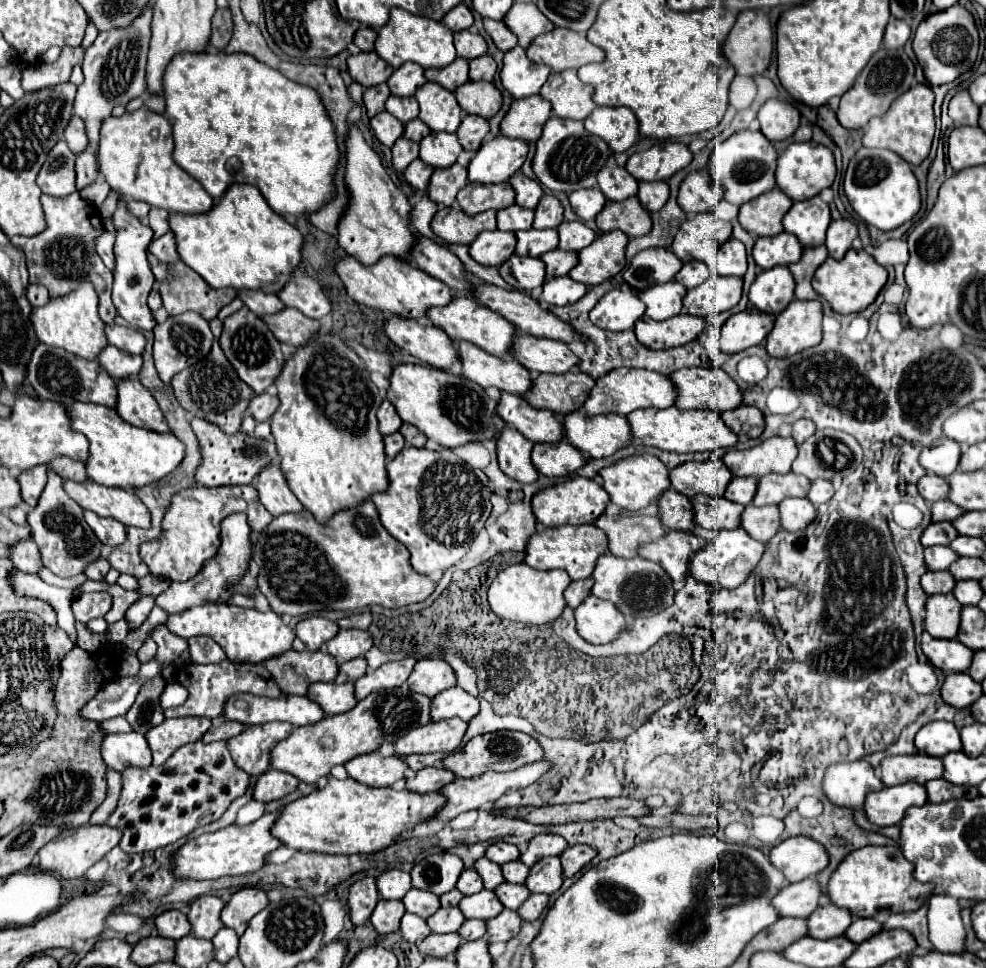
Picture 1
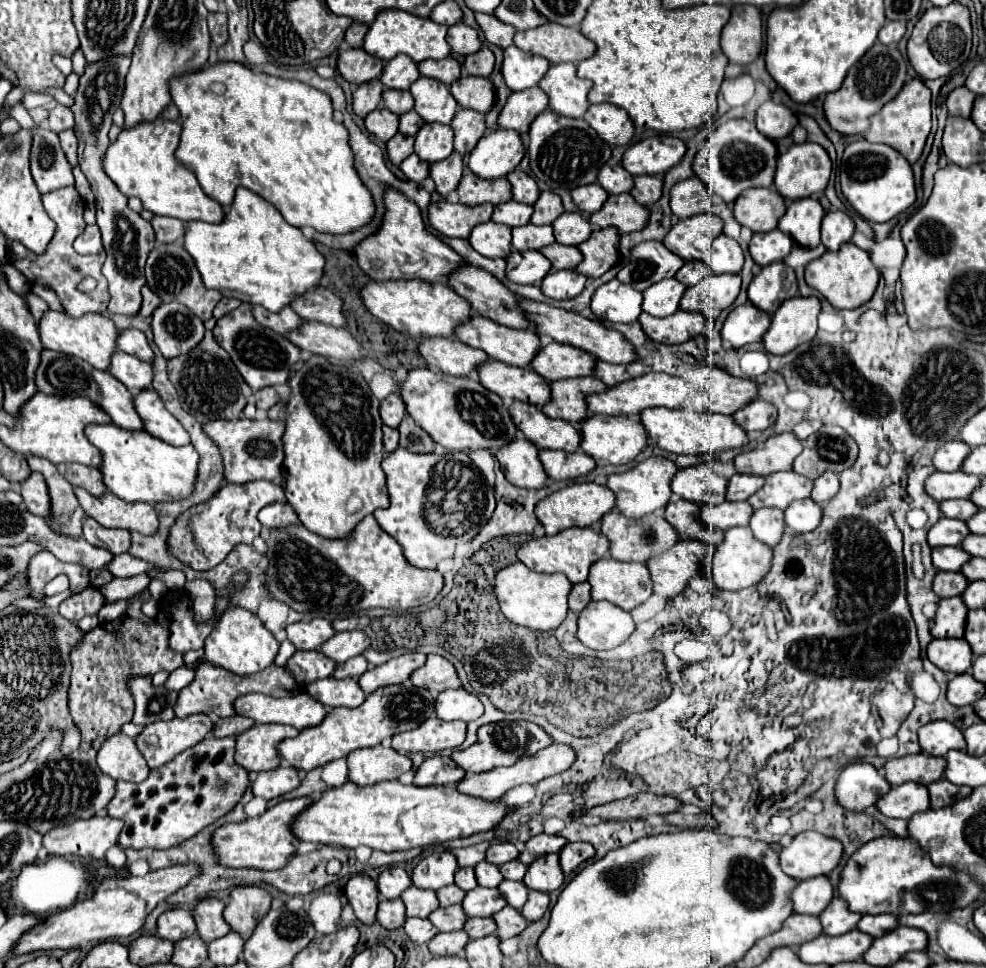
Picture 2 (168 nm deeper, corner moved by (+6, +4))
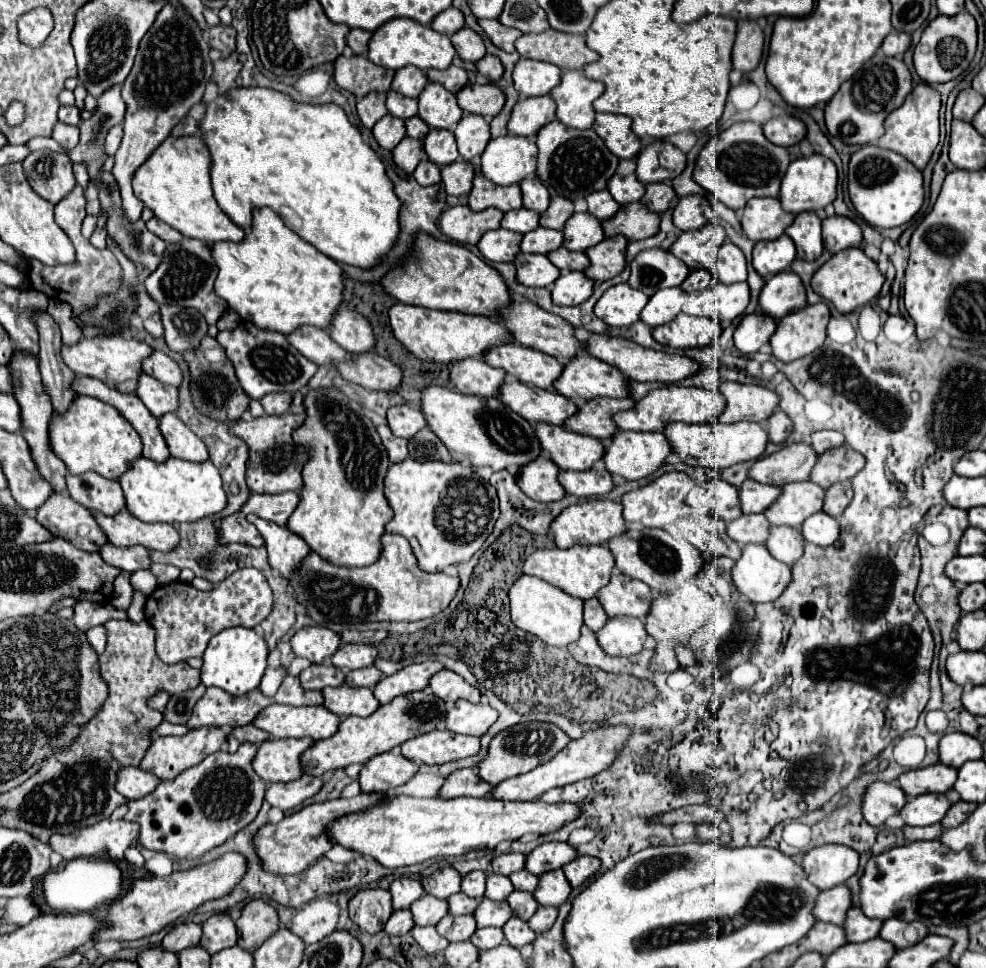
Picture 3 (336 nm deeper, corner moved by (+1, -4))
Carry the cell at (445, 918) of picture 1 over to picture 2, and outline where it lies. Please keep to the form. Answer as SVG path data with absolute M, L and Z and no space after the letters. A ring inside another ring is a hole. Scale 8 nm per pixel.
M449 906L449 908L437 908L433 914L429 914L429 920L439 932L453 932L463 928L467 914L463 912L461 906Z

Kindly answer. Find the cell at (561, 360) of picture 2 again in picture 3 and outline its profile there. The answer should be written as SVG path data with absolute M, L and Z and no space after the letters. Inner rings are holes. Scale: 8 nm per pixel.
M582 354L570 360L556 380L554 388L574 400L574 402L588 402L594 398L628 398L630 396L630 380L614 366L592 358L590 354Z

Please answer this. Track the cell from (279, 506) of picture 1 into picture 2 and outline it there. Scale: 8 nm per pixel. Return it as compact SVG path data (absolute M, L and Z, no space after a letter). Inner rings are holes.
M281 502L281 504L267 504L265 508L261 508L259 522L265 528L283 528L299 522L299 518L293 512L293 508L289 508L289 502Z

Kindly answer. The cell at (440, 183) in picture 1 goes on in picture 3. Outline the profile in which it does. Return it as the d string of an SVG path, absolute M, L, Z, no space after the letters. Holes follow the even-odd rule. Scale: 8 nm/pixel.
M456 160L442 168L442 184L450 196L462 196L472 190L474 166L466 160Z

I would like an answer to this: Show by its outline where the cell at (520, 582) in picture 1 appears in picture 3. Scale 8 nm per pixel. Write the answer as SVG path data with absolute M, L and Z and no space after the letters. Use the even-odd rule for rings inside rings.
M522 574L516 584L510 588L510 612L512 612L512 622L534 636L538 636L544 644L548 646L568 646L580 638L580 628L584 624L582 620L582 606L584 602L578 598L568 596L566 592L558 590L556 586L532 578L528 574Z

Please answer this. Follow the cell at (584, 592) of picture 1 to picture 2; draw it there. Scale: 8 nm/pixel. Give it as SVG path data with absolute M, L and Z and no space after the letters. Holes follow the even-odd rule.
M581 582L581 584L573 586L571 592L569 592L569 610L573 610L575 614L579 614L587 606L587 602L591 600L589 592L591 592L589 582Z

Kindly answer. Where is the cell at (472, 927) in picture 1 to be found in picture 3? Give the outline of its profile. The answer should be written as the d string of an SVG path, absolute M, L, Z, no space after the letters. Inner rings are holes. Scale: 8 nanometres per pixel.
M478 928L472 936L472 944L480 950L490 950L494 946L500 946L504 942L502 928Z

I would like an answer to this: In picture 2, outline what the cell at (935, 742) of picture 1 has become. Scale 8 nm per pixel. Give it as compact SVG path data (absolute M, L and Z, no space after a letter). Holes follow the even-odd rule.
M935 720L919 728L919 746L931 756L945 756L949 750L965 750L965 738L959 728L947 720Z

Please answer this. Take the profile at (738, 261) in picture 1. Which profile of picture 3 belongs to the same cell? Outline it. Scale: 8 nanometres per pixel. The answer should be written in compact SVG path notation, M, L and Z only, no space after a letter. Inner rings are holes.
M728 240L718 252L718 278L722 284L746 282L746 258L742 250Z

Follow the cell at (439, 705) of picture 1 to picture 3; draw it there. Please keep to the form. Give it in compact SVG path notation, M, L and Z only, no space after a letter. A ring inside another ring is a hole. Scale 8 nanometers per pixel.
M458 700L446 714L446 728L456 734L482 738L496 720L498 712L488 702L470 704L466 700Z

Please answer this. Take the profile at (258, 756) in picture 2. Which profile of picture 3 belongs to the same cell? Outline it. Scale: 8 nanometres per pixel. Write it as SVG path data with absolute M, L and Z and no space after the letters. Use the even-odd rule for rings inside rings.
M270 738L258 746L252 766L256 774L268 784L298 780L302 776L300 756L312 744L314 740L310 738Z

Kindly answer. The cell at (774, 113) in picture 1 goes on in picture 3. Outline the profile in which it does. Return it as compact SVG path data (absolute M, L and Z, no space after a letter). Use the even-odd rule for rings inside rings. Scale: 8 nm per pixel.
M780 116L764 124L764 136L778 146L794 146L806 136L806 126L794 116Z

